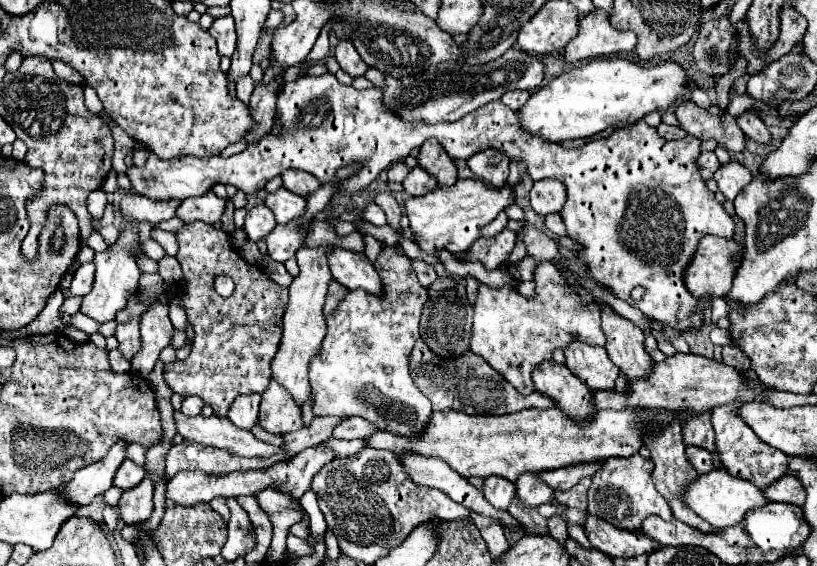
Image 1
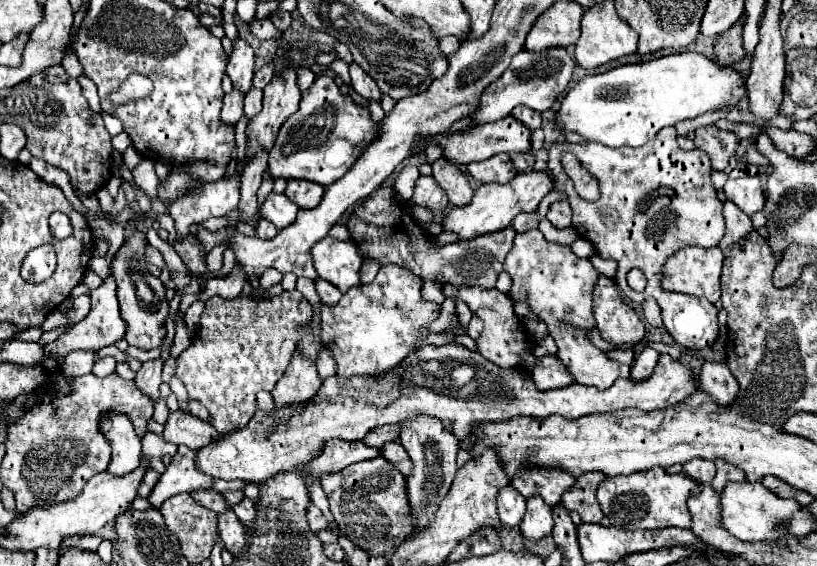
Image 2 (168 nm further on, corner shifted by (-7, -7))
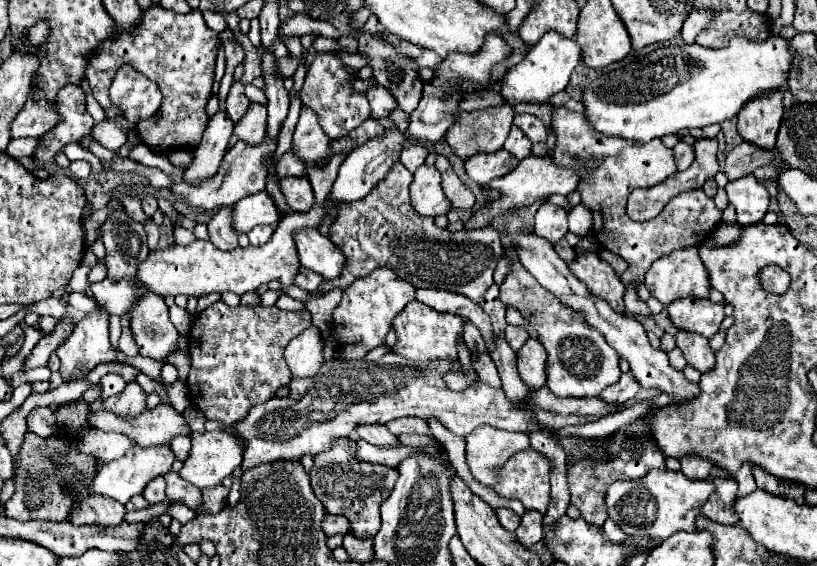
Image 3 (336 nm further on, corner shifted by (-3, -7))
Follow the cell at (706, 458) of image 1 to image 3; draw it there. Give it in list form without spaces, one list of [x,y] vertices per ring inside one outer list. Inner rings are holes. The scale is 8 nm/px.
[[[682,458],[680,464],[682,464],[682,474],[688,476],[690,480],[706,480],[712,470],[712,464],[702,458]]]

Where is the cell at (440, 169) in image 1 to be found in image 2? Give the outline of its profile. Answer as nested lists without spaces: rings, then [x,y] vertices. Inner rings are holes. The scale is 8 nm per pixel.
[[[438,158],[432,164],[432,170],[434,170],[432,176],[442,186],[442,190],[450,198],[452,206],[466,206],[466,204],[470,204],[474,192],[472,192],[470,184],[468,184],[466,174],[456,164],[452,164],[446,158]]]

